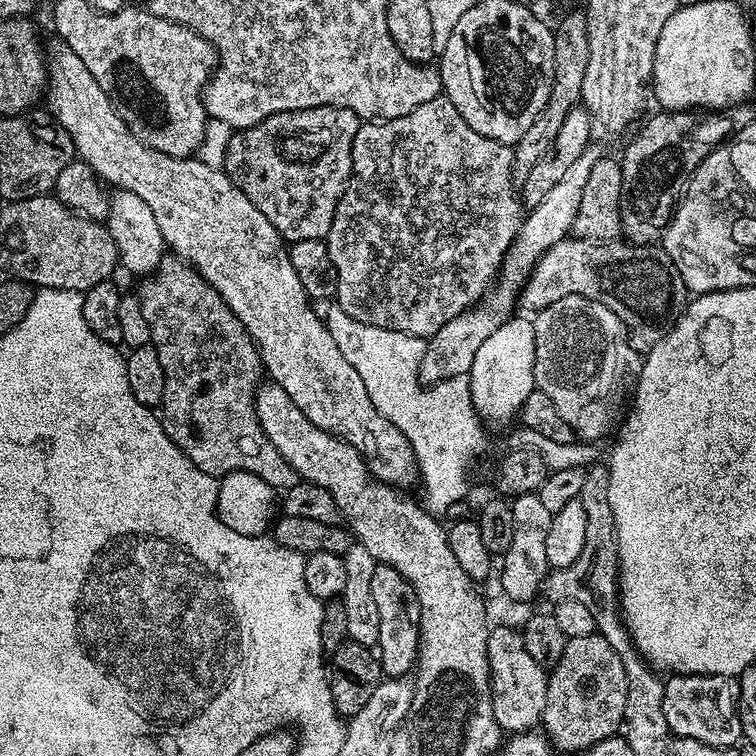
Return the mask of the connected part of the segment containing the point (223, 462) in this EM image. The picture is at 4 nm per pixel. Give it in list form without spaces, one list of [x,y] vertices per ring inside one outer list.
[[[175,254],[165,255],[156,271],[138,289],[142,314],[150,322],[151,344],[158,350],[158,362],[166,374],[166,390],[162,401],[164,432],[206,474],[217,478],[228,472],[258,474],[274,490],[287,490],[301,483],[300,475],[274,450],[256,417],[256,389],[262,383],[260,349],[250,338],[226,302],[196,273],[192,265]]]

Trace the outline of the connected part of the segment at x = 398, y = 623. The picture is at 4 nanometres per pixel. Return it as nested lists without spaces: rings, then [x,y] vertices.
[[[377,564],[374,578],[370,578],[370,592],[374,594],[374,602],[378,605],[378,659],[385,677],[404,678],[415,669],[416,658],[420,655],[420,603],[418,594],[414,594],[414,586],[385,564]]]

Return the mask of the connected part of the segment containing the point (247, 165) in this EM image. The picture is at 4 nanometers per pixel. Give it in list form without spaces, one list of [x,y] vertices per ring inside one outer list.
[[[332,104],[330,106],[318,106],[310,110],[270,114],[270,118],[266,118],[254,126],[233,131],[229,144],[225,148],[223,171],[227,172],[228,177],[236,183],[238,190],[242,190],[242,194],[246,194],[246,198],[250,198],[250,202],[254,202],[254,206],[258,206],[258,210],[262,210],[262,214],[266,214],[266,218],[270,218],[270,222],[278,230],[278,234],[284,237],[285,241],[324,240],[330,230],[330,222],[334,222],[334,210],[346,190],[349,178],[352,176],[352,143],[358,134],[361,123],[360,117],[354,115],[348,108],[336,108]]]

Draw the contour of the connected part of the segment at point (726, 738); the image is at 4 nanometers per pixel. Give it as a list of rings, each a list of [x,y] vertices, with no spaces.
[[[702,674],[669,675],[664,680],[662,714],[666,716],[666,726],[673,737],[694,738],[706,742],[706,746],[736,748],[742,740],[739,679]]]

